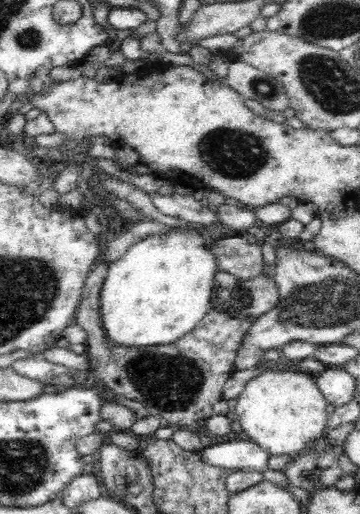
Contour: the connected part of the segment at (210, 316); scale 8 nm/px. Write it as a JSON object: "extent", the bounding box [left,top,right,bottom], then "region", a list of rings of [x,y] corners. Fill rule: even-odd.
{"extent":[75,261,253,428],"region":[[[106,261],[95,263],[86,276],[75,323],[86,332],[85,351],[89,358],[88,371],[101,379],[116,395],[143,403],[149,415],[168,421],[170,426],[191,428],[198,419],[207,419],[215,413],[212,407],[222,397],[222,387],[235,371],[235,357],[239,345],[252,328],[253,319],[240,317],[226,306],[212,307],[206,316],[184,337],[166,345],[131,347],[115,345],[104,333],[100,318],[100,290],[107,274]]]}

